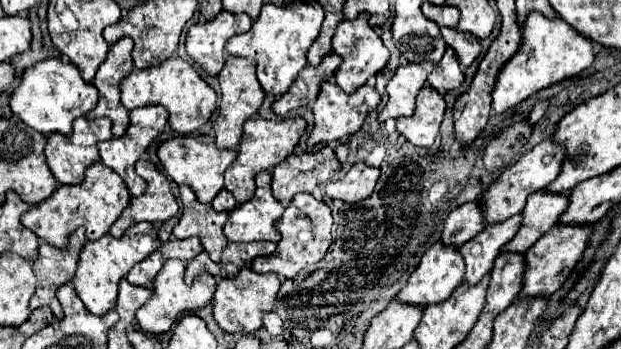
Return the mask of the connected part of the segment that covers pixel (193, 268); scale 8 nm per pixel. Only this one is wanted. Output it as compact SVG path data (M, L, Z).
M203 251L203 253L199 253L193 261L189 261L187 271L185 271L185 283L191 285L199 273L211 273L211 275L217 275L219 271L221 271L221 265L213 263L213 261L209 259L209 255Z

